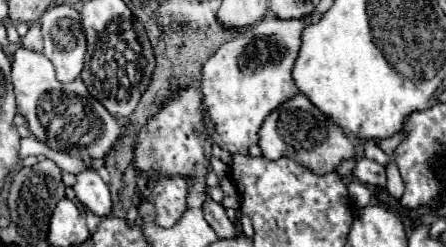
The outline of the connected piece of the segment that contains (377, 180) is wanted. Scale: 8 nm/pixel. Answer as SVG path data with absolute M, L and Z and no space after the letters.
M363 157L357 167L353 169L353 177L365 185L377 185L377 187L385 187L385 167L381 167L379 163Z

